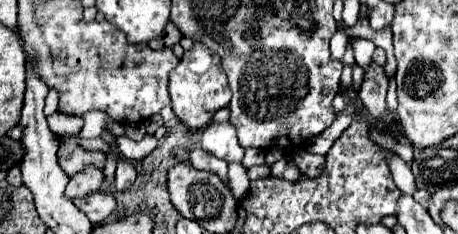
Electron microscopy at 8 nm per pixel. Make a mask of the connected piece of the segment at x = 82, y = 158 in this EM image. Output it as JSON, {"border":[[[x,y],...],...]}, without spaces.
{"border":[[[64,136],[60,138],[60,150],[58,150],[58,164],[60,168],[72,176],[76,172],[80,172],[84,168],[84,164],[96,164],[96,166],[104,166],[106,156],[104,154],[94,154],[94,152],[86,152],[78,146],[74,136]]]}

